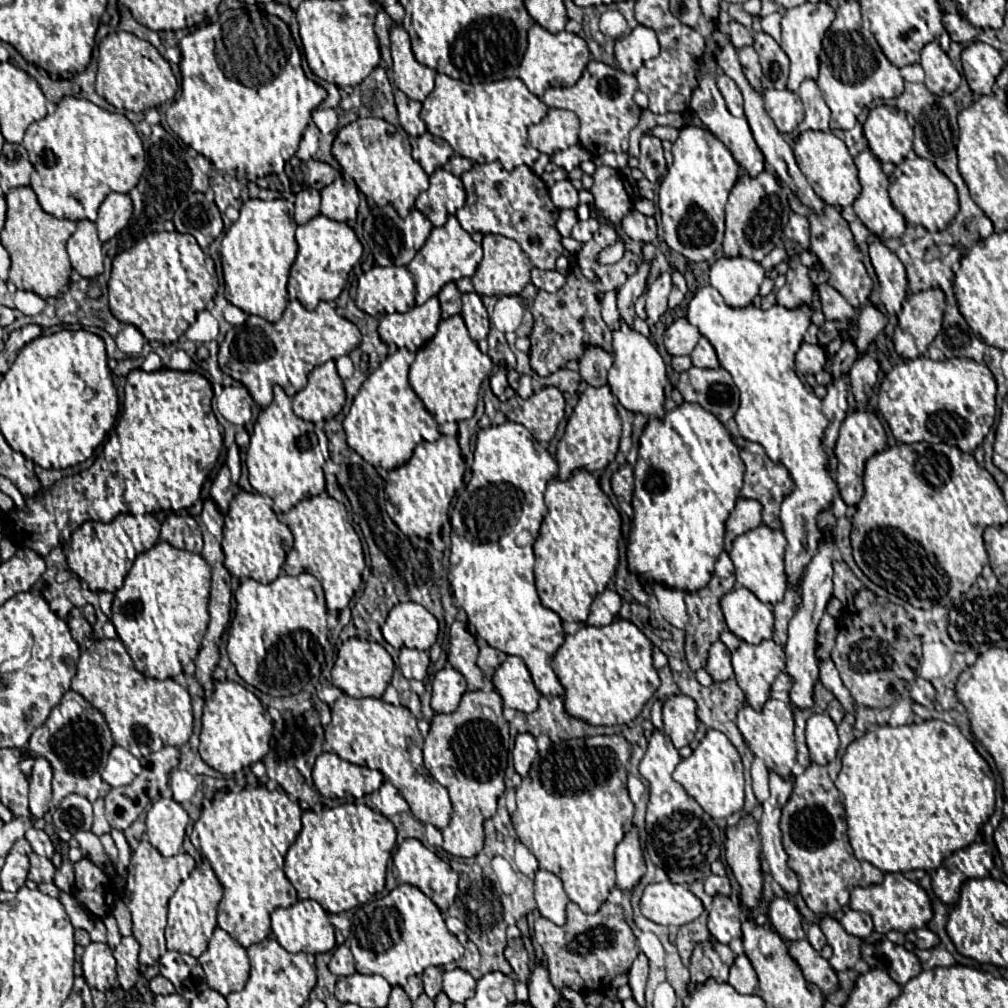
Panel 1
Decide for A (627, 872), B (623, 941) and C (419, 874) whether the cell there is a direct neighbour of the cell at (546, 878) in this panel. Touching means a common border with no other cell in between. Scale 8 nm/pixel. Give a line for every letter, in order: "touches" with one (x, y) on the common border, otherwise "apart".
A: apart
B: touches (554, 922)
C: apart

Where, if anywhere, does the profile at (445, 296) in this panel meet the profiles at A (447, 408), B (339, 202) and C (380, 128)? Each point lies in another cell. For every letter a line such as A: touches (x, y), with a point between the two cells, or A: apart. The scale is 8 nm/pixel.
A: touches (450, 316)
B: apart
C: apart

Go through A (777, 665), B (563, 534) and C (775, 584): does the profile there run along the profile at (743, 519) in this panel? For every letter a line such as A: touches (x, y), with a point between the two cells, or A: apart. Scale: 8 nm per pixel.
A: apart
B: apart
C: touches (743, 534)

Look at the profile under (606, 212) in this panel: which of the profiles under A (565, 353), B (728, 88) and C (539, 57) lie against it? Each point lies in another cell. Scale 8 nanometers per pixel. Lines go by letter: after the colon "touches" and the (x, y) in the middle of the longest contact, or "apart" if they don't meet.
A: touches (608, 222)
B: apart
C: apart

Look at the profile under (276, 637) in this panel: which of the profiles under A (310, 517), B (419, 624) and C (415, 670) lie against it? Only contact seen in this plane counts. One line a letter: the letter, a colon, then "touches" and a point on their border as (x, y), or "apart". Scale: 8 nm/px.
A: touches (316, 579)
B: apart
C: apart

